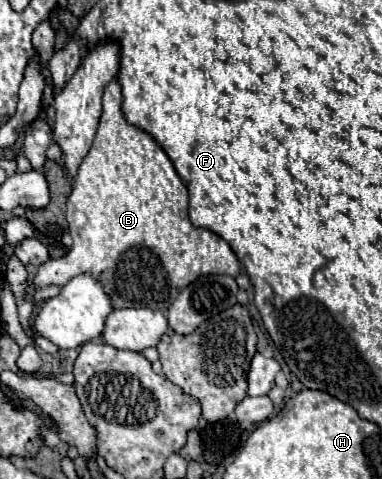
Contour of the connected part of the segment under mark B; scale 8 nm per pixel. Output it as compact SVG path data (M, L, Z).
M111 80L103 94L103 114L99 122L97 136L89 154L83 158L79 172L73 182L73 190L67 198L67 222L73 236L73 246L65 258L49 260L37 270L33 284L45 288L51 284L65 286L71 278L79 274L95 276L107 294L111 296L115 308L159 308L167 312L175 296L193 280L205 274L229 274L237 276L241 264L229 244L207 228L195 228L187 216L189 196L181 182L175 166L163 148L139 126L125 120L121 110L121 86Z

